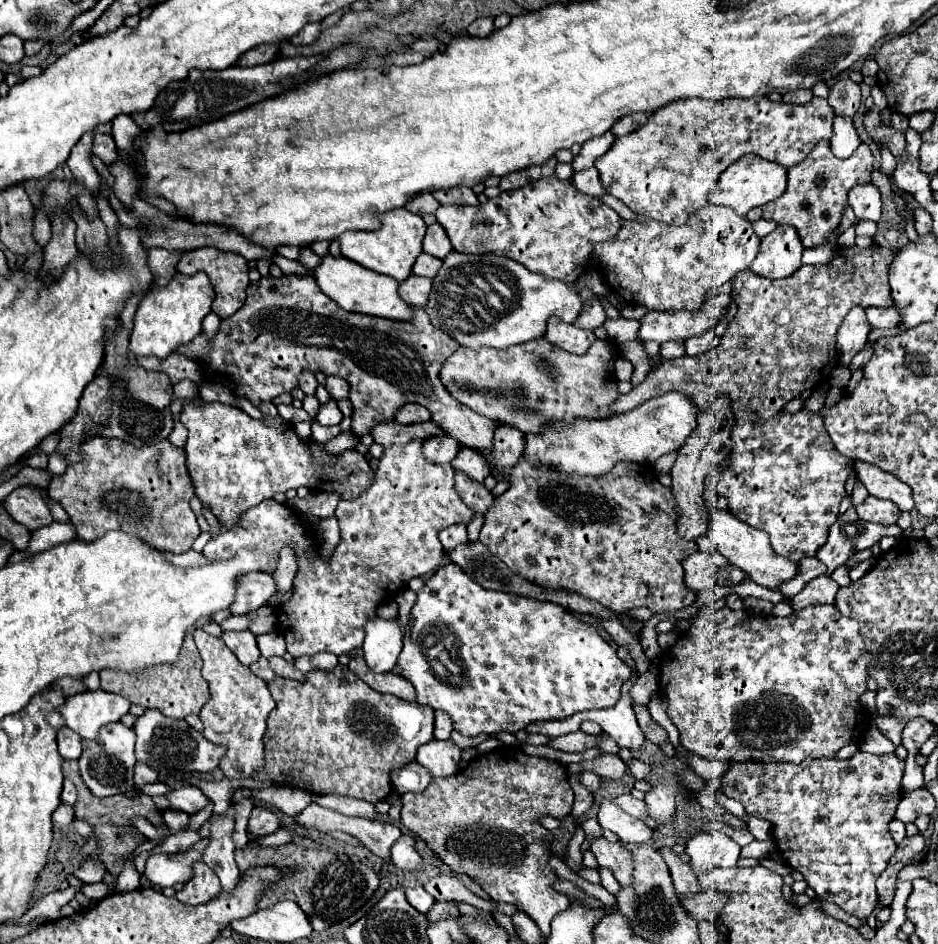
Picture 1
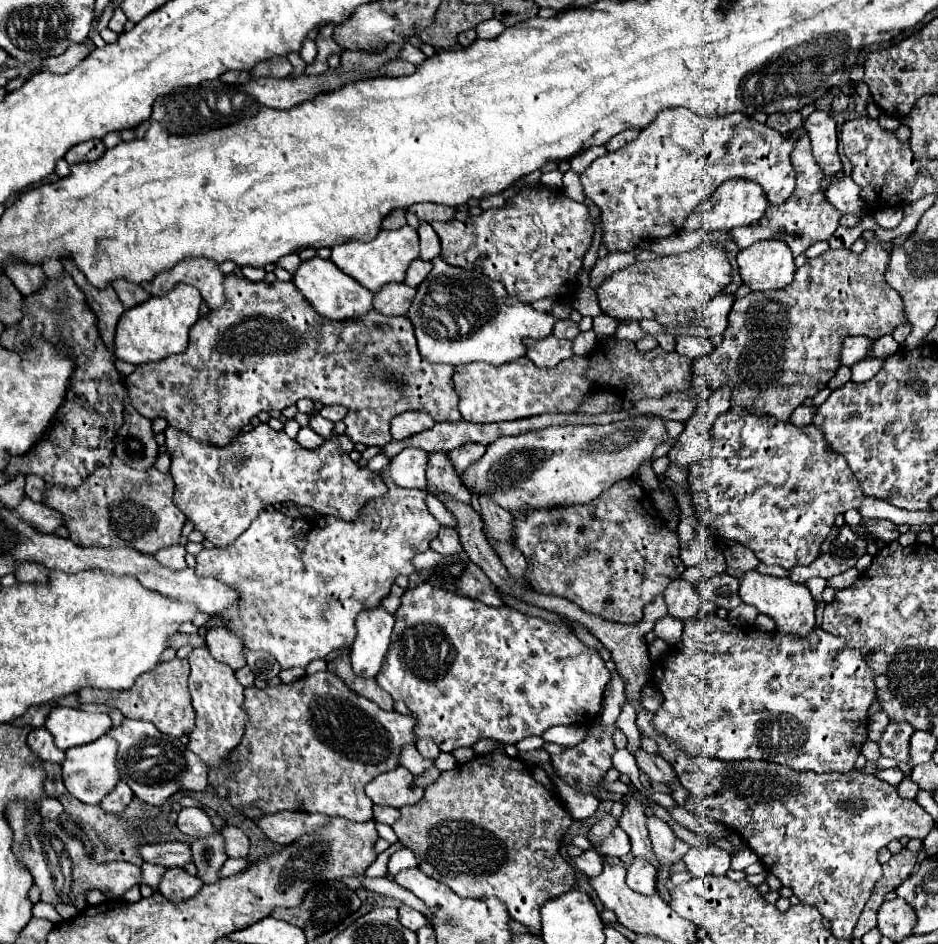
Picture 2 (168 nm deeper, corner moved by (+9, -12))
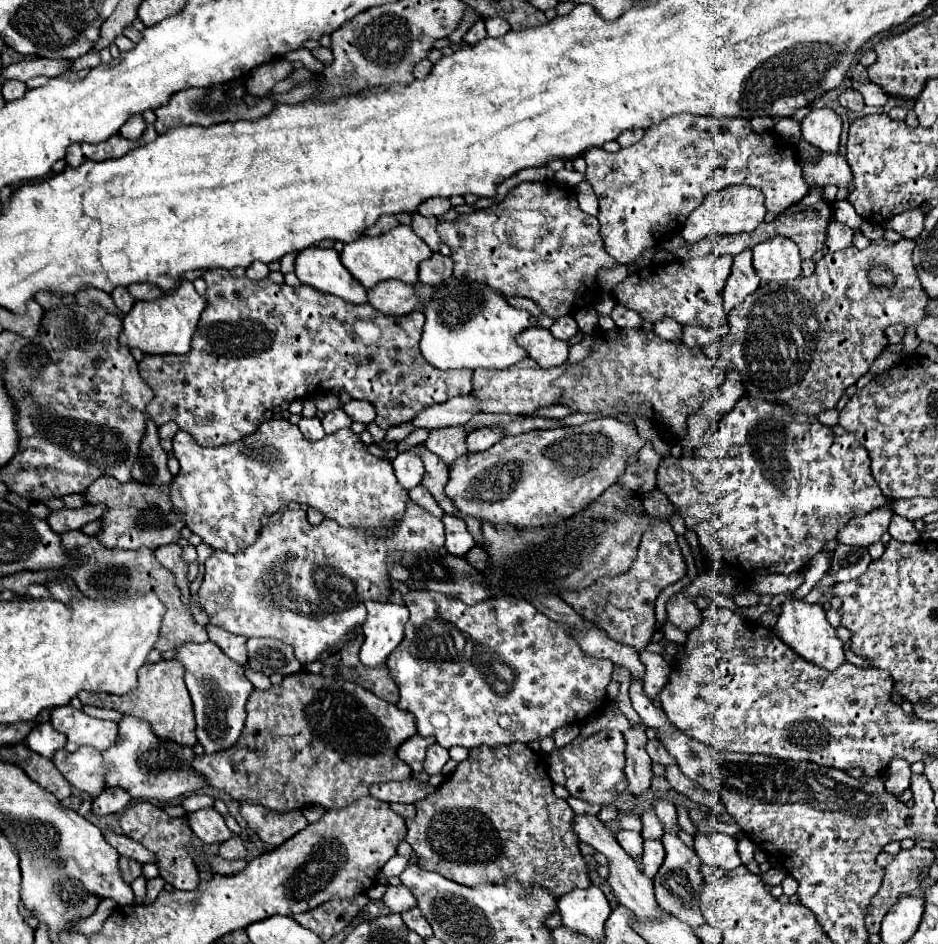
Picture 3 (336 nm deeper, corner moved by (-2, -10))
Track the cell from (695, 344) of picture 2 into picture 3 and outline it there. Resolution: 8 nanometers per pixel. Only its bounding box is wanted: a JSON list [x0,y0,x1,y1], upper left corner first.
[682,326,716,348]

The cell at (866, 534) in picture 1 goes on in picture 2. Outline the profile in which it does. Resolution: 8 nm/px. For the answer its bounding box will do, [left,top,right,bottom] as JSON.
[789,524,867,582]

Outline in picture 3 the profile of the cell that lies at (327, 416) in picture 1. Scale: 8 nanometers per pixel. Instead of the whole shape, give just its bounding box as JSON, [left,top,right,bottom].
[322,408,352,434]

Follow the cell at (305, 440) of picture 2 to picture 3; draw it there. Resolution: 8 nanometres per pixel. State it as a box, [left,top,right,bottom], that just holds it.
[298,416,326,440]

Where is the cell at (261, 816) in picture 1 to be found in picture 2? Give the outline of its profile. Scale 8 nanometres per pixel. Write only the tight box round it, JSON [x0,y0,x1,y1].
[223,826,249,858]

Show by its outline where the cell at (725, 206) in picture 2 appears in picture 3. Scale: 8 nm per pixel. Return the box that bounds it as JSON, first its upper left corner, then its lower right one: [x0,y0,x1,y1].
[682,186,764,244]

